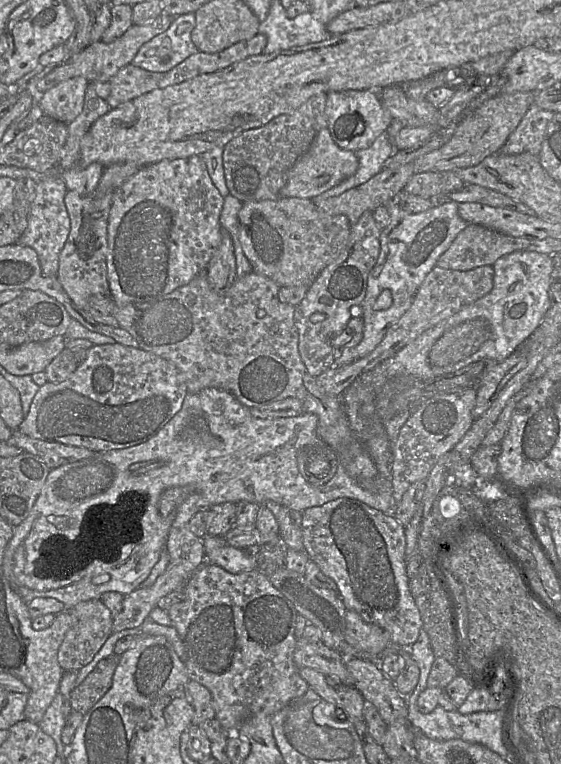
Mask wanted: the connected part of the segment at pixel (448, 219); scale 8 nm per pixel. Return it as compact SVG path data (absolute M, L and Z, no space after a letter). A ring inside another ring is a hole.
M396 196L385 205L390 221L380 234L380 254L368 276L367 291L360 305L363 338L358 345L345 349L334 366L349 365L365 357L383 340L388 329L411 307L415 295L439 257L456 236L468 225L458 213L458 203L452 200L420 213L408 213L397 203ZM390 290L393 303L386 310L375 310L374 303L384 291Z

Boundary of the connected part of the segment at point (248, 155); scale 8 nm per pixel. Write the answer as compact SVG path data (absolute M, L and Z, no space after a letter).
M327 93L312 96L289 114L243 132L223 147L223 168L229 194L240 202L276 200L295 162L310 148L315 136L327 127Z

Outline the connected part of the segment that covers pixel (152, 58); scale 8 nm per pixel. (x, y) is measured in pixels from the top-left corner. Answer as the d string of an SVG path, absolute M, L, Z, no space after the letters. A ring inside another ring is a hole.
M195 13L173 17L169 28L144 43L131 64L150 72L168 72L189 56L199 52L191 39L195 27ZM184 23L186 31L177 34L176 30Z

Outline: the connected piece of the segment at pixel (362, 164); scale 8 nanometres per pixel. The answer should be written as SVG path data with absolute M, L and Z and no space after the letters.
M384 131L374 140L370 147L354 151L359 164L357 171L352 176L311 200L314 203L319 203L365 183L383 169L385 161L395 150L387 132Z

